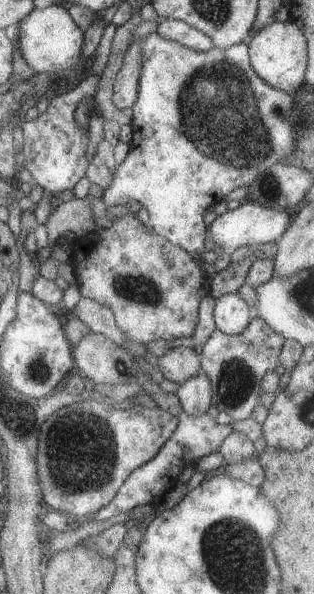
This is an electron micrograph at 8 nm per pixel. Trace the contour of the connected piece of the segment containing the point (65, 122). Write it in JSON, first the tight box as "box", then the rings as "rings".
{"box":[21,81,92,194],"rings":[[[82,81],[74,89],[60,95],[55,95],[48,102],[44,113],[35,119],[21,121],[22,154],[24,168],[30,173],[32,181],[50,194],[61,193],[73,186],[85,175],[87,159],[85,149],[88,142],[88,132],[79,129],[73,120],[73,111],[80,99],[90,93],[92,81]]]}

